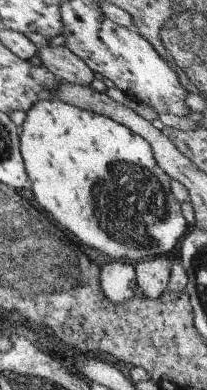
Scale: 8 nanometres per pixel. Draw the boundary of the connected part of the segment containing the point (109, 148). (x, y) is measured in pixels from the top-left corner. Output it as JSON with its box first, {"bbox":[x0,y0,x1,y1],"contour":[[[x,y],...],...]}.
{"bbox":[19,98,187,261],"contour":[[[54,98],[53,100],[35,101],[26,111],[22,121],[22,130],[19,133],[19,152],[23,159],[26,175],[29,179],[30,189],[34,199],[42,205],[44,211],[48,211],[64,229],[72,231],[84,245],[92,249],[97,249],[103,257],[110,257],[112,260],[128,259],[128,261],[144,260],[156,256],[165,256],[168,251],[182,239],[186,233],[187,223],[181,212],[181,205],[172,195],[169,183],[172,181],[162,168],[154,161],[151,147],[140,137],[140,135],[131,132],[128,128],[103,115],[70,105]]]}

